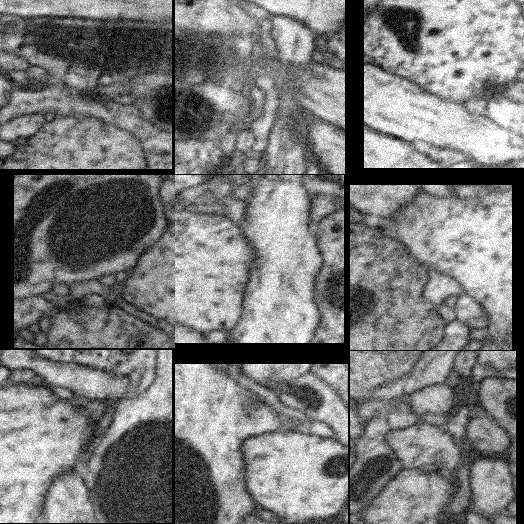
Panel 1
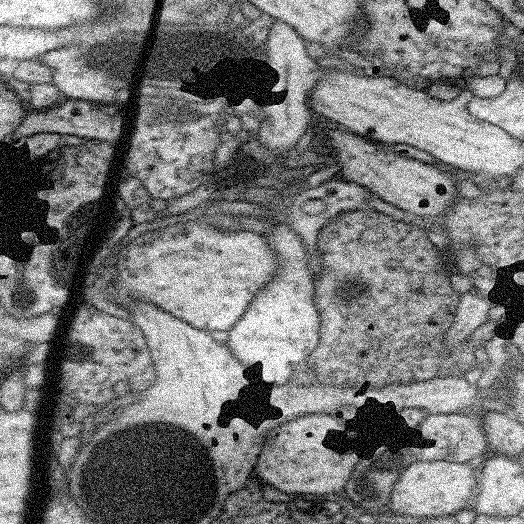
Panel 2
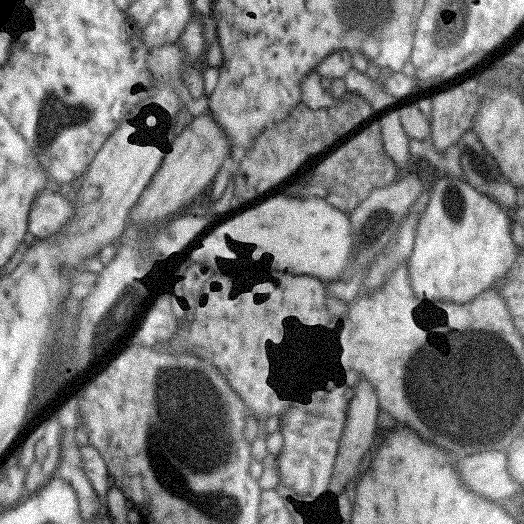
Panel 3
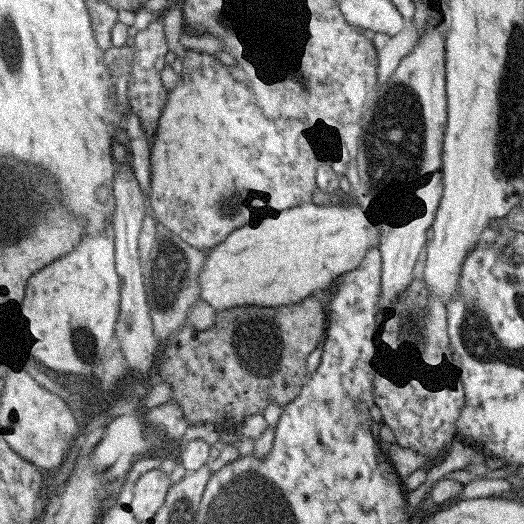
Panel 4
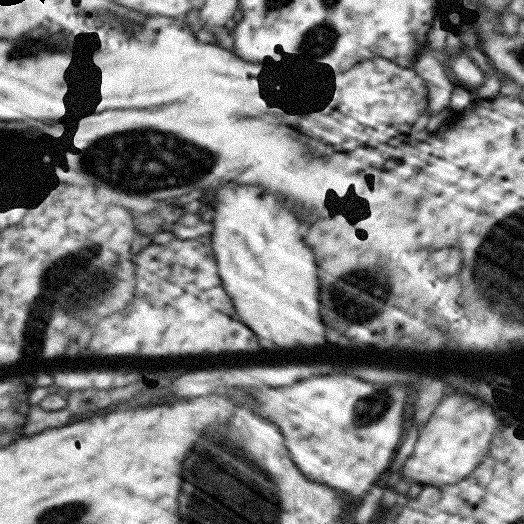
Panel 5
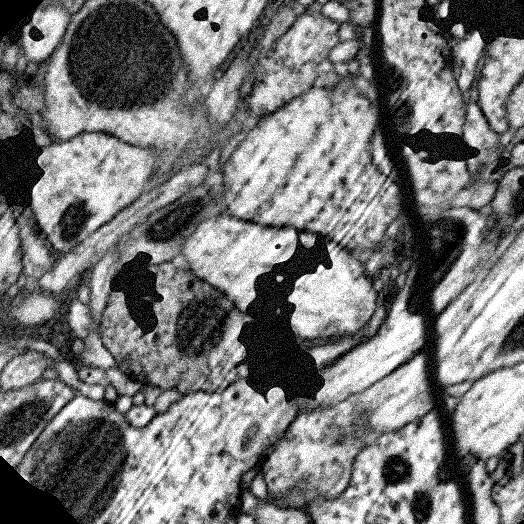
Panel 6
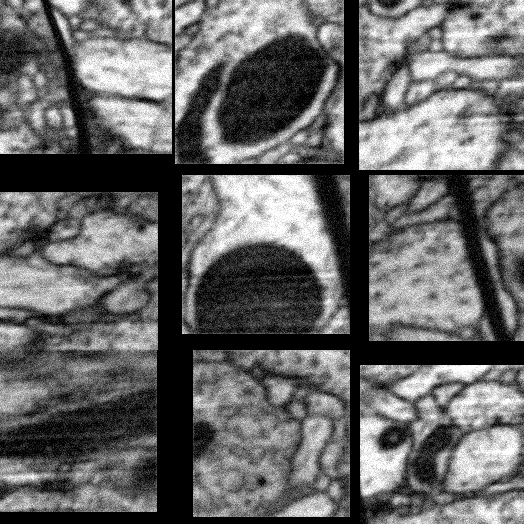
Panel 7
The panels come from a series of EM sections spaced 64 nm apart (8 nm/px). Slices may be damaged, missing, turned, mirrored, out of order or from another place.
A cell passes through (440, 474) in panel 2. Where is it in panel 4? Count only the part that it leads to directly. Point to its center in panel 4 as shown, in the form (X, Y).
(37, 425)

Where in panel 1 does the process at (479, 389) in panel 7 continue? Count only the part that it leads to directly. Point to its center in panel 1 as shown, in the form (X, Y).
(427, 448)

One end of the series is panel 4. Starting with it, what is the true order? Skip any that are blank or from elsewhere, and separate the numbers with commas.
4, 5, 6, 3, 1, 7, 2

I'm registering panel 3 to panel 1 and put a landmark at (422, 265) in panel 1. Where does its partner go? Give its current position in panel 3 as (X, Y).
(285, 102)

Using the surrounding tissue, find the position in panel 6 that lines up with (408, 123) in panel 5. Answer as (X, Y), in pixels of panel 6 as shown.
(270, 472)

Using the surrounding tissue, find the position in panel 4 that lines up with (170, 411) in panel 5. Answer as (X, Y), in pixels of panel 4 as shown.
(95, 150)

